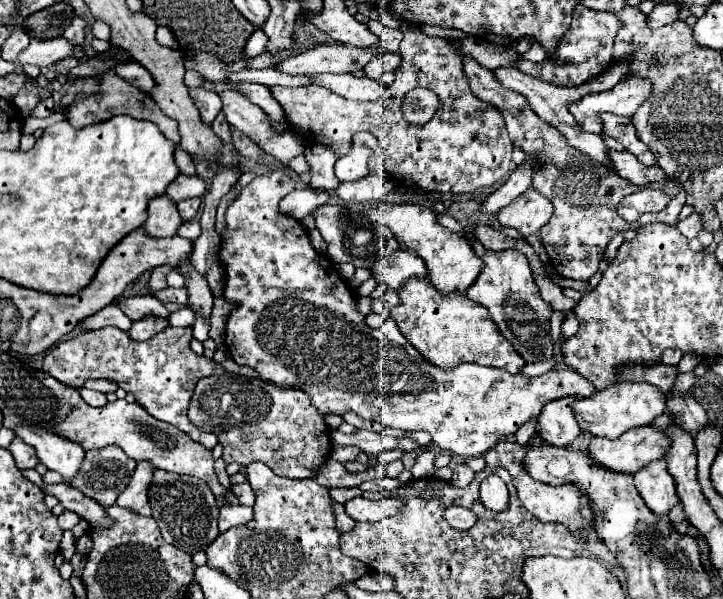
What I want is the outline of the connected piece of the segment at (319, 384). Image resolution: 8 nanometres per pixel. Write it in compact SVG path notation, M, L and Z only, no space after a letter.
M273 170L257 176L241 190L241 196L227 208L227 232L221 242L219 258L225 270L223 296L235 308L227 316L225 334L229 356L241 364L251 366L261 378L281 386L299 388L309 394L313 406L323 414L355 412L367 420L377 420L399 430L429 432L433 442L455 456L477 458L493 448L501 438L513 436L521 424L537 418L543 406L565 396L589 398L595 386L573 370L551 370L537 378L523 374L509 374L499 368L483 368L479 364L459 364L449 370L431 366L399 332L393 320L385 320L383 328L369 328L365 316L357 312L357 300L337 274L335 264L315 252L307 230L299 220L283 216L279 202L295 190L293 178L283 170Z

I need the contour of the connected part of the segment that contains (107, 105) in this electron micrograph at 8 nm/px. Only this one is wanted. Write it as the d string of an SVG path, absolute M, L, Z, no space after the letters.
M115 72L103 74L103 88L99 92L95 92L95 96L87 96L87 100L79 100L79 102L71 104L71 108L67 110L67 122L71 122L75 128L85 128L87 124L99 124L99 122L109 120L111 116L119 116L119 114L127 114L137 120L151 120L159 126L159 130L163 132L163 136L167 140L171 140L173 144L179 144L179 132L177 132L175 120L163 116L163 112L157 108L157 104L151 100L149 94L139 92L135 86L131 86L127 80L119 78Z

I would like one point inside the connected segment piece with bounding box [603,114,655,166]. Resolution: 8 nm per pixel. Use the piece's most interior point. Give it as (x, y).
(621, 128)

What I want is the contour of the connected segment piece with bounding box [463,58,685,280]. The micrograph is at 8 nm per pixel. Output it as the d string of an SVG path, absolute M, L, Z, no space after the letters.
M463 58L463 64L471 84L471 92L477 98L497 106L499 112L503 114L513 146L519 146L527 156L541 158L539 172L535 172L533 188L537 188L539 194L549 198L555 208L551 220L541 228L541 236L543 236L545 250L551 258L551 264L559 276L573 278L573 280L589 280L599 270L599 262L605 256L605 248L615 234L627 232L631 228L638 229L647 223L677 224L679 222L679 210L685 204L683 188L677 188L669 194L671 202L667 204L665 210L645 213L634 223L623 220L617 213L617 205L625 196L641 190L643 186L635 186L619 178L605 164L595 164L593 160L587 160L587 156L583 156L577 148L571 148L567 140L559 136L557 128L551 128L551 124L535 116L535 112L531 110L527 100L523 100L521 94L499 86L491 70L475 64L475 60Z

